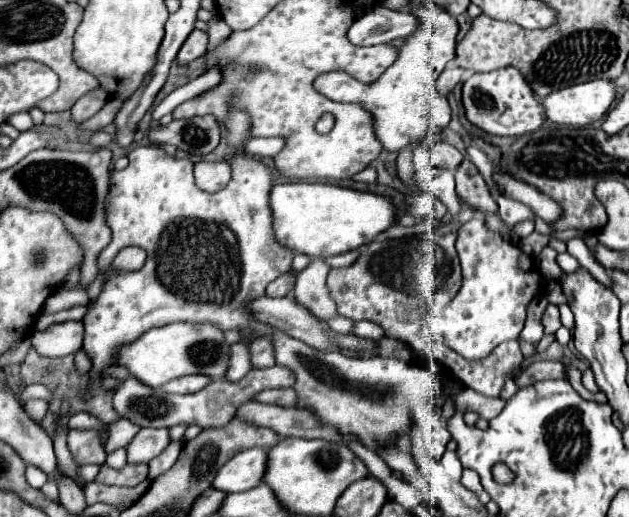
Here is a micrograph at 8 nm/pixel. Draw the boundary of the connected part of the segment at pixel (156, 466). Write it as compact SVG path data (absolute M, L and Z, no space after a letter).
M177 440L169 442L169 446L167 446L157 458L153 458L153 460L149 462L149 478L155 480L155 478L159 478L161 474L165 474L165 472L177 462L177 456L179 456L181 448L183 448L181 442L177 442Z

